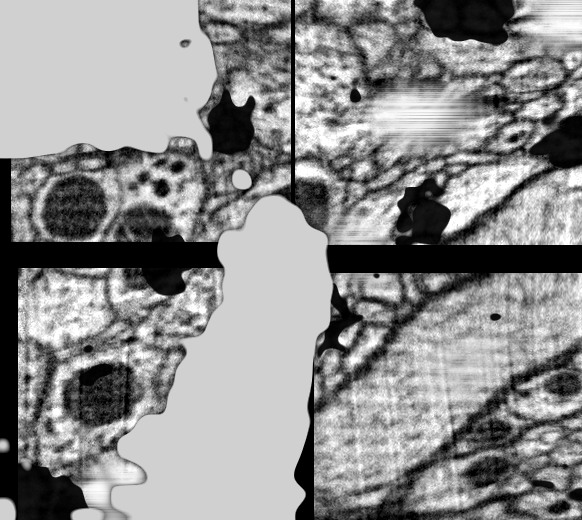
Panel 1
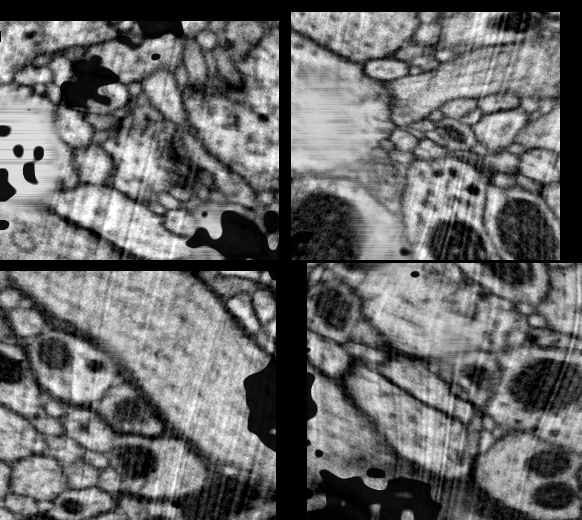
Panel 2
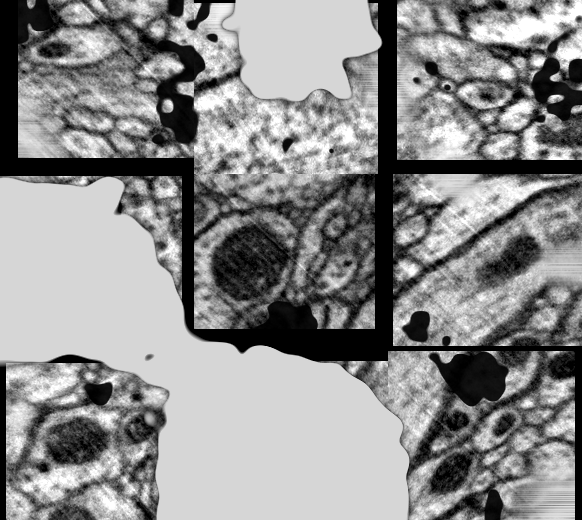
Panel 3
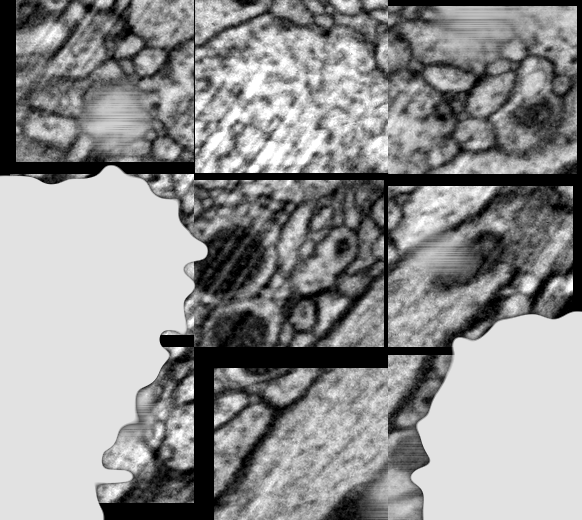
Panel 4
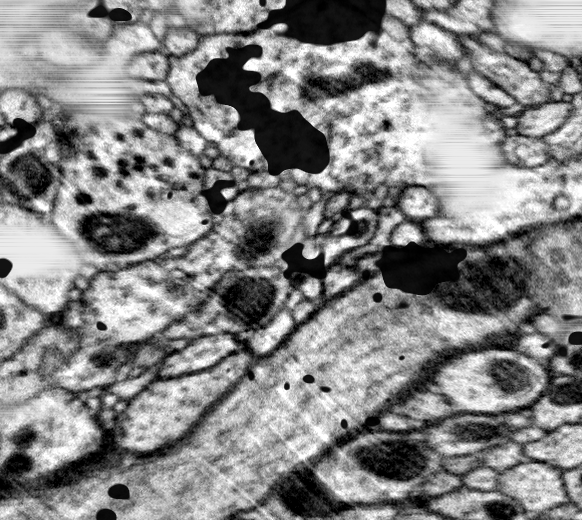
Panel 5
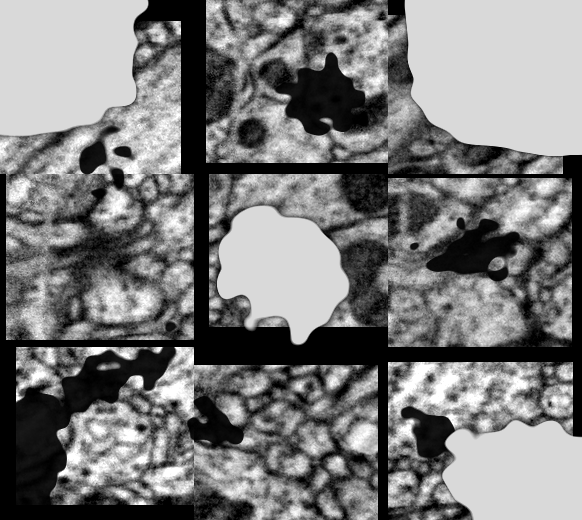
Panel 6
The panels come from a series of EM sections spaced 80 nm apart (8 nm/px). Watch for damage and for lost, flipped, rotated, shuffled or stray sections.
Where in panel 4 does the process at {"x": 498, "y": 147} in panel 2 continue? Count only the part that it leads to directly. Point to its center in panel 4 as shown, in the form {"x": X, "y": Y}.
{"x": 41, "y": 126}

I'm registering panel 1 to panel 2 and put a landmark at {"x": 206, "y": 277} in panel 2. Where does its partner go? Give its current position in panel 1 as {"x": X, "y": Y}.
{"x": 412, "y": 301}

